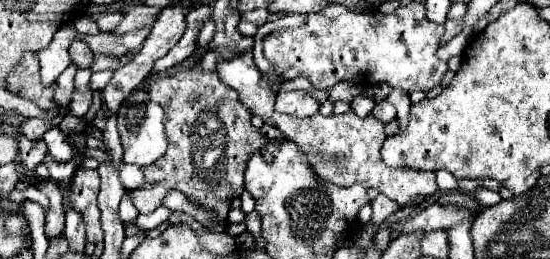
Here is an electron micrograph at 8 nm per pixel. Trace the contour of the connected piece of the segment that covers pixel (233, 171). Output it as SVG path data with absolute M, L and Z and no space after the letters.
M207 51L193 69L157 79L151 85L149 99L165 111L163 125L169 147L157 163L141 167L141 171L147 183L177 189L199 207L213 209L219 221L225 221L231 201L243 193L243 173L249 157L265 147L267 137L251 125L251 113L239 101L237 91L221 83L215 59L217 55Z

